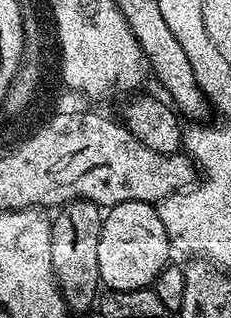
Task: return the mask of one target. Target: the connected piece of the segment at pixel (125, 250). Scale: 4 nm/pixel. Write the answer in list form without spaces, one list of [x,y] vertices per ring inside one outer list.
[[[130,201],[120,205],[112,205],[106,210],[101,239],[97,243],[97,267],[100,282],[108,290],[137,291],[154,286],[157,275],[172,260],[171,241],[167,238],[165,223],[161,223],[159,210],[150,201]]]

